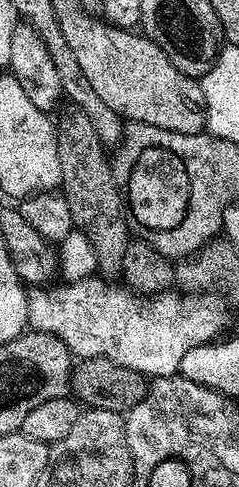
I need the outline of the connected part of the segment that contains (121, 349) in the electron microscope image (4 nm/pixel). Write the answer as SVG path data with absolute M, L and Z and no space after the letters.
M87 279L61 283L61 288L29 287L26 292L28 328L58 338L73 357L80 360L105 356L118 362L118 366L140 372L145 378L177 375L186 350L211 344L221 335L221 313L214 310L208 315L198 306L192 308L188 322L170 322L170 318L164 322L162 318L162 322L151 321L144 326L143 308L132 308L132 312L116 312L116 304L110 308L110 318L105 318L105 285L94 283Z

